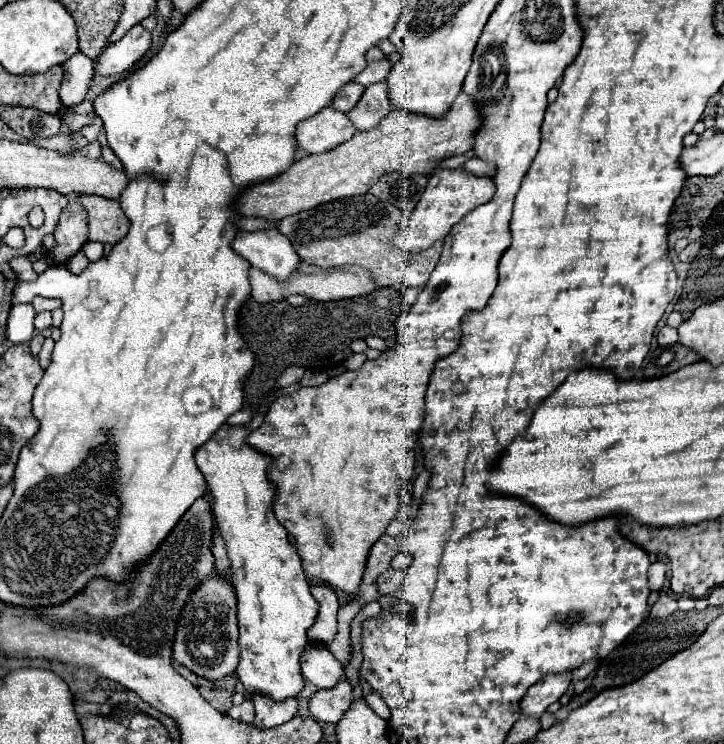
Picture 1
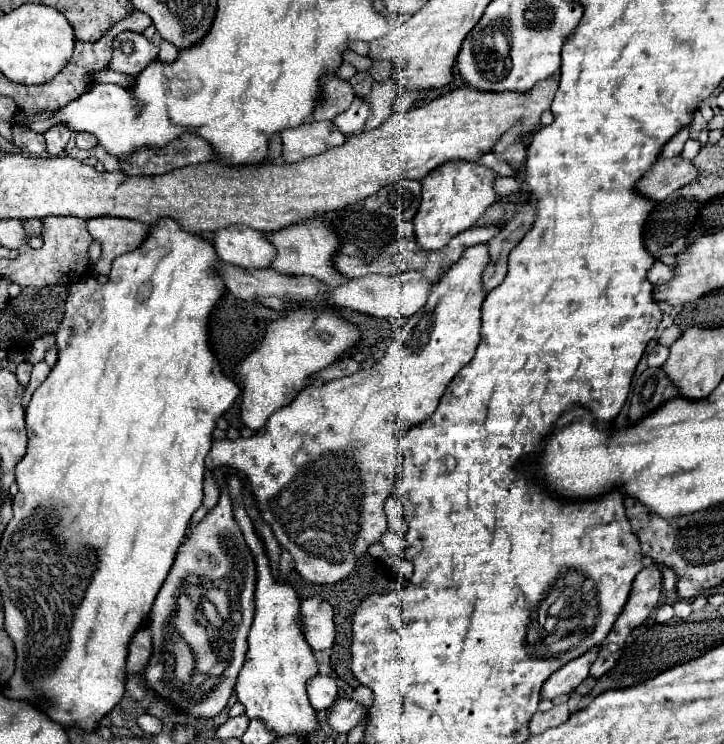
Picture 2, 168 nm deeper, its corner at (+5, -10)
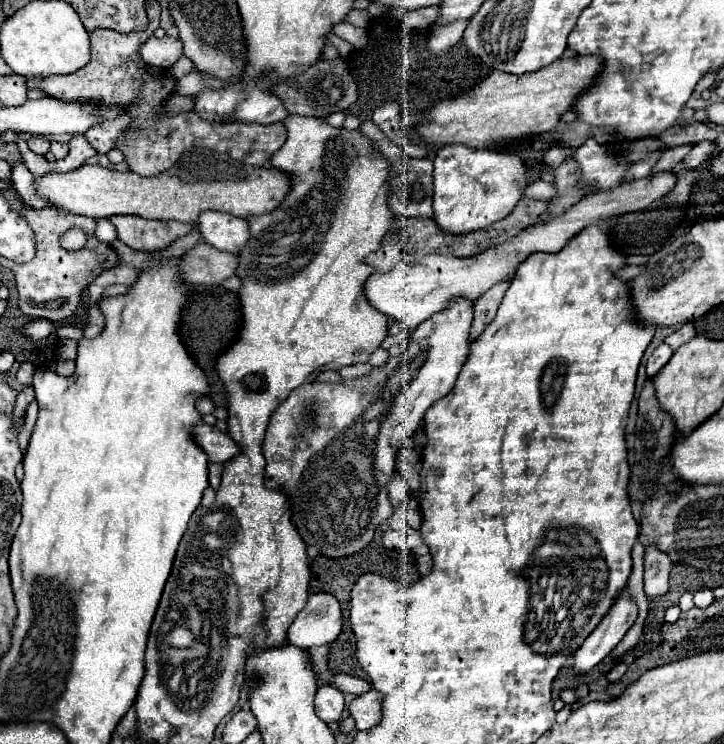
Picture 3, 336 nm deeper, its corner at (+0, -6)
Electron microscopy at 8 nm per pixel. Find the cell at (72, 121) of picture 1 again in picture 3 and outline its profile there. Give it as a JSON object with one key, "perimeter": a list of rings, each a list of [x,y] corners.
{"perimeter":[[[125,113],[116,118],[112,124],[106,124],[102,122],[100,126],[92,126],[88,132],[86,132],[86,138],[88,142],[92,144],[92,148],[98,152],[98,154],[108,154],[112,148],[114,148],[114,142],[116,138],[120,136],[120,132],[128,126],[130,122],[131,114]]]}

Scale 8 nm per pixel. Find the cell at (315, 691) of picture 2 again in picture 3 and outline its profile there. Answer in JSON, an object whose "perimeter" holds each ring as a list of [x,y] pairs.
{"perimeter":[[[322,686],[316,692],[316,714],[322,722],[332,724],[342,718],[344,694],[334,686]]]}

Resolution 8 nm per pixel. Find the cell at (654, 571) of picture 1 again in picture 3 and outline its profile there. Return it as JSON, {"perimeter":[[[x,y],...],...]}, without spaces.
{"perimeter":[[[646,546],[644,556],[644,592],[648,600],[654,600],[668,592],[668,574],[672,570],[672,560],[656,546]]]}

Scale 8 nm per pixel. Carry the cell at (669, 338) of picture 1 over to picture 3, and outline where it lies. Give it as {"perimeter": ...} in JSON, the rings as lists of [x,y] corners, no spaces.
{"perimeter":[[[660,344],[660,346],[654,350],[654,354],[648,358],[648,364],[646,364],[648,376],[650,376],[650,378],[656,376],[658,370],[668,364],[668,360],[672,358],[672,354],[674,354],[674,352],[668,348],[668,344]]]}

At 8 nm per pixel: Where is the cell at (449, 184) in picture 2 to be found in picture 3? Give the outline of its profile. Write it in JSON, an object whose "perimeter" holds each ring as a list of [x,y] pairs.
{"perimeter":[[[444,146],[434,158],[434,220],[440,228],[466,234],[506,218],[522,198],[526,178],[524,160],[510,152],[488,148]]]}

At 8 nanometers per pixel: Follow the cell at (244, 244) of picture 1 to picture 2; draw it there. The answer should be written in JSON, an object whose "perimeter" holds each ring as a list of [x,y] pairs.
{"perimeter":[[[227,226],[217,230],[213,246],[217,256],[233,266],[265,270],[271,268],[271,262],[275,260],[275,246],[271,246],[263,232],[247,226]]]}

